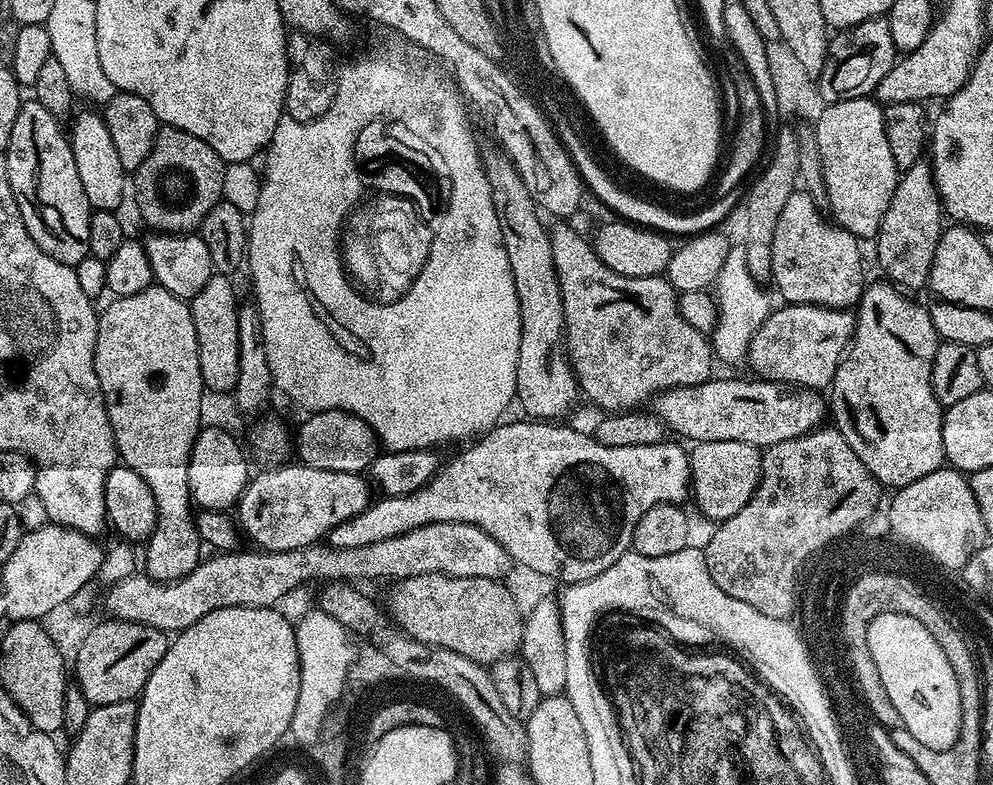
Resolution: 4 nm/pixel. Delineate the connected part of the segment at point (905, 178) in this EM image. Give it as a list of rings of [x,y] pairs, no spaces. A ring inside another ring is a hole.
[[[921,158],[910,166],[910,170],[899,173],[894,198],[890,198],[880,231],[874,237],[876,260],[891,283],[904,290],[923,289],[927,285],[934,250],[938,250],[942,225],[945,223],[943,220],[946,220],[946,216],[942,211],[940,192],[936,189],[936,175],[932,172],[931,163]]]

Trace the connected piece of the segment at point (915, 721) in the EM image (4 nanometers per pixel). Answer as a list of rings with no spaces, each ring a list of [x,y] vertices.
[[[880,612],[868,624],[868,642],[870,657],[882,680],[885,701],[901,715],[902,727],[910,730],[910,734],[914,734],[922,746],[930,746],[930,750],[950,750],[950,746],[960,740],[962,726],[960,679],[954,674],[954,666],[950,666],[950,658],[942,654],[942,646],[938,646],[934,634],[930,634],[922,622],[906,614]]]

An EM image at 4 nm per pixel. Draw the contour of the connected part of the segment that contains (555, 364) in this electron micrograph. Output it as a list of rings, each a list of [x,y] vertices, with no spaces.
[[[503,151],[483,153],[484,173],[492,187],[492,201],[496,217],[502,230],[502,242],[506,258],[510,258],[510,274],[514,274],[514,290],[518,294],[520,307],[520,345],[518,346],[518,366],[516,367],[516,394],[518,404],[524,407],[523,415],[536,422],[556,422],[576,404],[578,385],[572,362],[568,358],[564,338],[564,311],[562,310],[562,290],[552,257],[552,240],[549,229],[544,229],[540,221],[536,199],[526,190],[514,162]]]

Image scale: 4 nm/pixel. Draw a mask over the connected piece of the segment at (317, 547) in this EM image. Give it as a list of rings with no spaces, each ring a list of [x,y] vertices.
[[[432,523],[427,524],[424,527],[415,528],[412,531],[408,531],[406,534],[396,535],[394,538],[388,538],[385,541],[370,543],[369,546],[356,546],[353,549],[342,550],[341,548],[330,547],[326,542],[318,544],[312,544],[310,547],[302,547],[298,550],[284,551],[284,552],[265,552],[263,550],[241,550],[238,552],[230,553],[217,553],[212,555],[213,557],[203,559],[199,566],[190,574],[182,577],[180,580],[161,582],[153,580],[146,574],[133,574],[127,576],[126,579],[119,580],[118,583],[111,585],[105,592],[107,592],[104,598],[104,606],[109,611],[107,612],[111,617],[119,620],[132,621],[136,623],[143,623],[156,629],[160,629],[167,634],[178,634],[198,622],[206,614],[213,612],[216,609],[222,608],[264,608],[273,607],[276,601],[282,599],[288,592],[300,587],[304,582],[310,582],[312,580],[320,579],[320,582],[329,581],[347,581],[347,582],[360,582],[358,580],[384,580],[386,578],[394,578],[393,580],[408,579],[410,577],[417,576],[422,573],[444,573],[447,576],[452,577],[484,577],[491,580],[503,579],[512,567],[512,559],[509,553],[501,546],[500,543],[492,536],[486,534],[484,530],[478,527],[476,524],[470,523]]]

